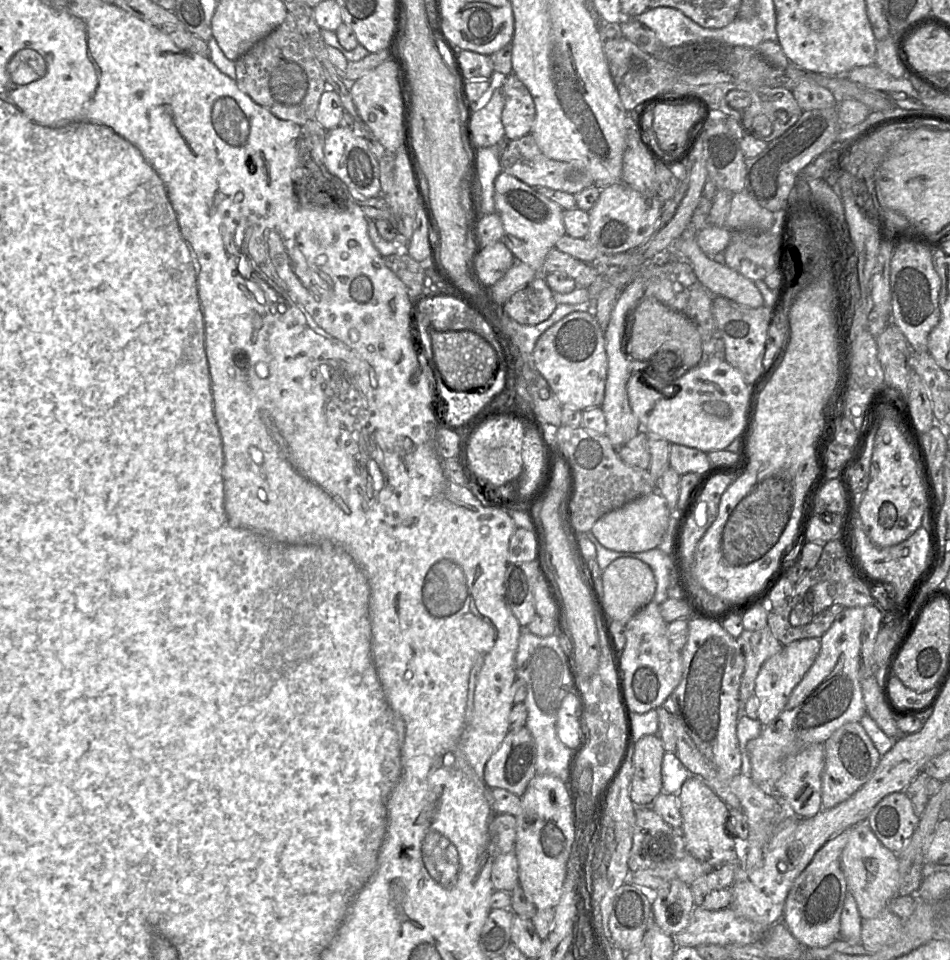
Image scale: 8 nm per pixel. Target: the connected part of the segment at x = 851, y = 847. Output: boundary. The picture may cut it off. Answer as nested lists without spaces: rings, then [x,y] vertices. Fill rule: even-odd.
[[[866,822],[849,828],[849,838],[842,851],[840,865],[846,877],[847,889],[854,896],[863,920],[877,916],[894,896],[899,896],[897,855],[876,838]]]

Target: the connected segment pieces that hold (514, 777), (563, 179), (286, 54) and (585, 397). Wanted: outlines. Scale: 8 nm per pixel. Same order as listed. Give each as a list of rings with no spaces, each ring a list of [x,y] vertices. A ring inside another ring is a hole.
[[[523,726],[509,730],[484,768],[484,779],[490,789],[502,788],[521,797],[536,775],[536,745]]]
[[[531,133],[519,139],[507,141],[507,146],[500,154],[502,171],[531,187],[542,186],[575,195],[585,188],[596,185],[582,164],[562,162],[546,157],[540,151]]]
[[[289,12],[279,27],[235,61],[235,71],[242,92],[275,117],[300,126],[315,119],[320,98],[328,88],[320,63]]]
[[[592,311],[572,312],[538,338],[532,362],[562,406],[576,406],[581,411],[601,407],[607,379],[605,344],[604,332]]]

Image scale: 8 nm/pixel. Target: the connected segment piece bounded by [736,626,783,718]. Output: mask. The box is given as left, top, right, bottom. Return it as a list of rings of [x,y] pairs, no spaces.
[[[768,626],[754,631],[743,630],[736,638],[745,658],[744,671],[739,688],[739,718],[744,715],[744,706],[754,694],[755,680],[761,665],[782,649]]]

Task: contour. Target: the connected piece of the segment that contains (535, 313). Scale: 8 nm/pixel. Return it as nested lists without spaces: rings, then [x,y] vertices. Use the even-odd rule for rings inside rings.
[[[536,276],[502,306],[503,314],[512,320],[521,325],[534,326],[547,320],[557,304],[544,276]]]

